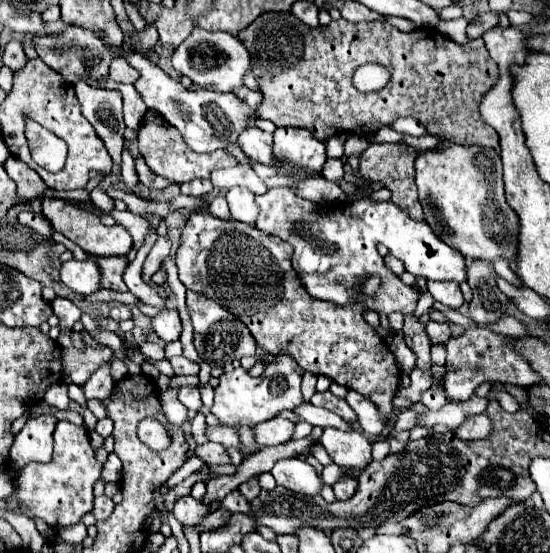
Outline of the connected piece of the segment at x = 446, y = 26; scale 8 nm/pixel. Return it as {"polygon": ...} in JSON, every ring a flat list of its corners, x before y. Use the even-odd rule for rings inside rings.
{"polygon":[[464,17,454,19,454,21,440,21,438,23,438,31,444,33,444,35,448,35,458,45,466,45,470,41,468,35,466,35,466,25,468,25,468,21]]}

